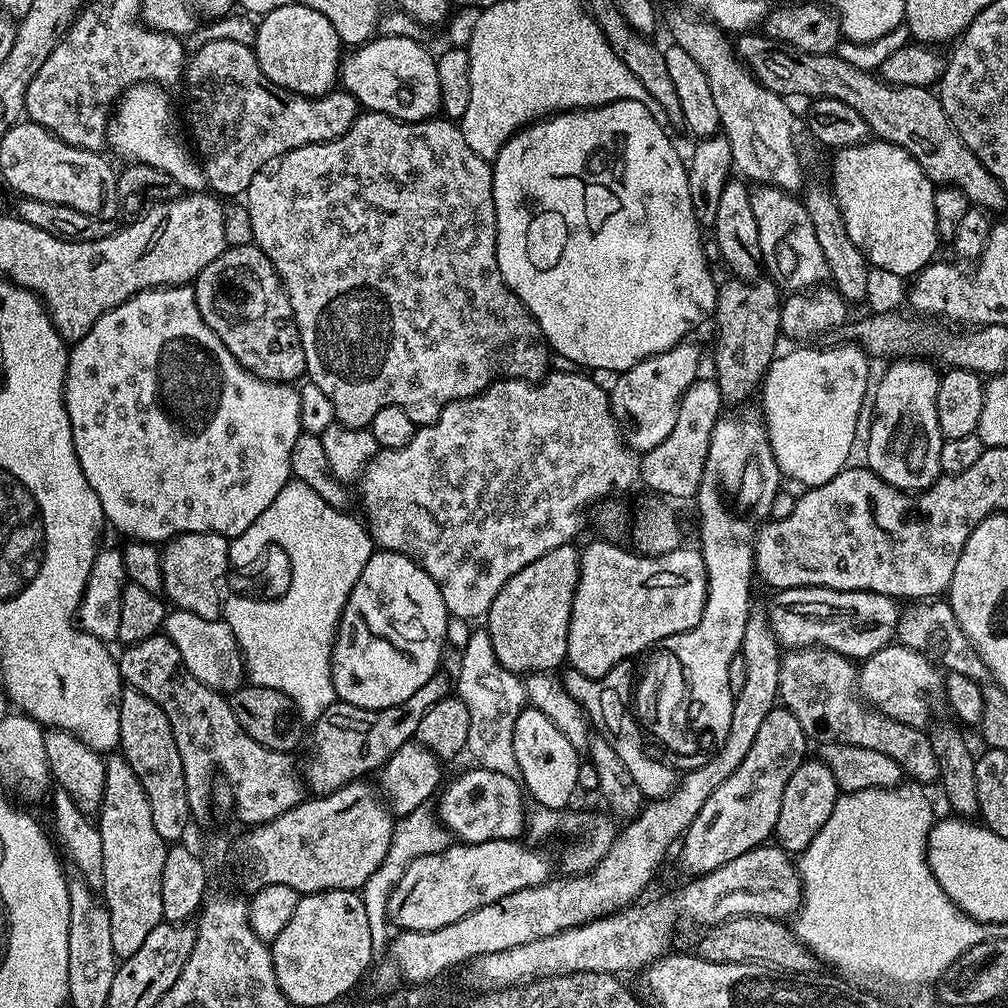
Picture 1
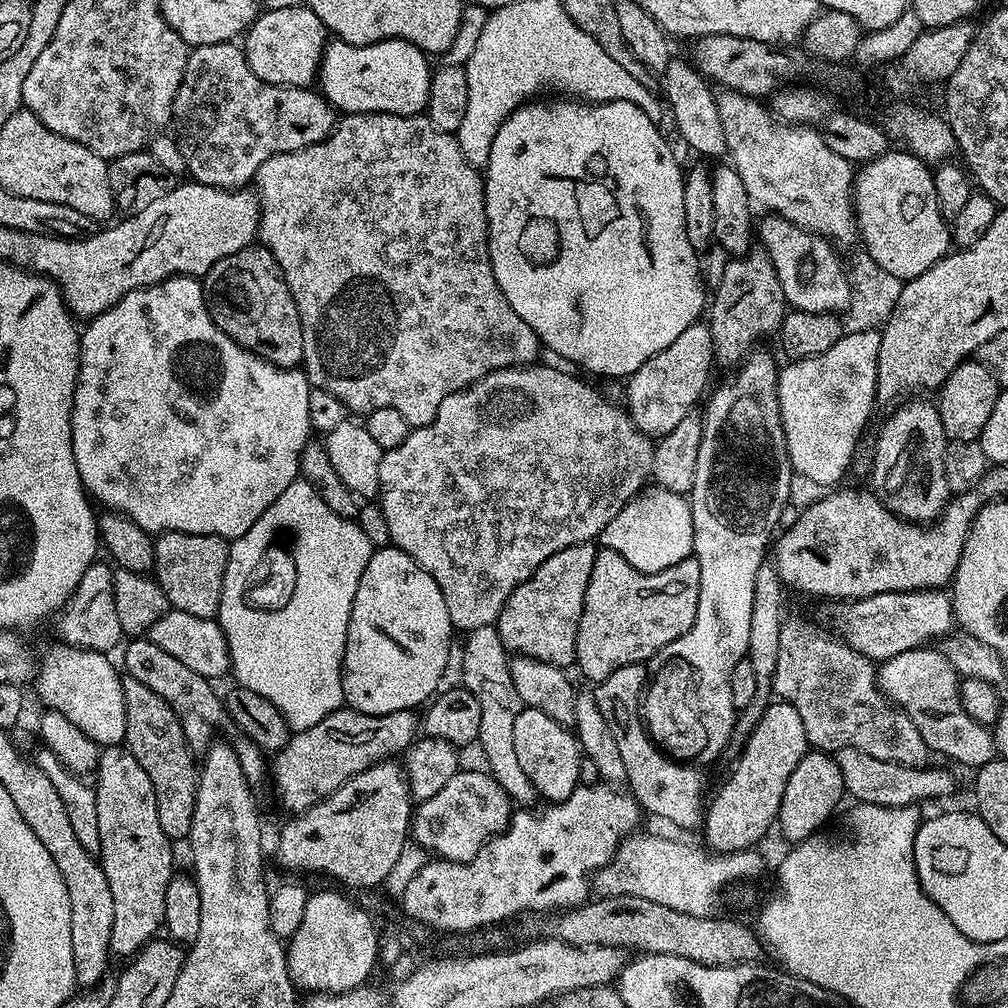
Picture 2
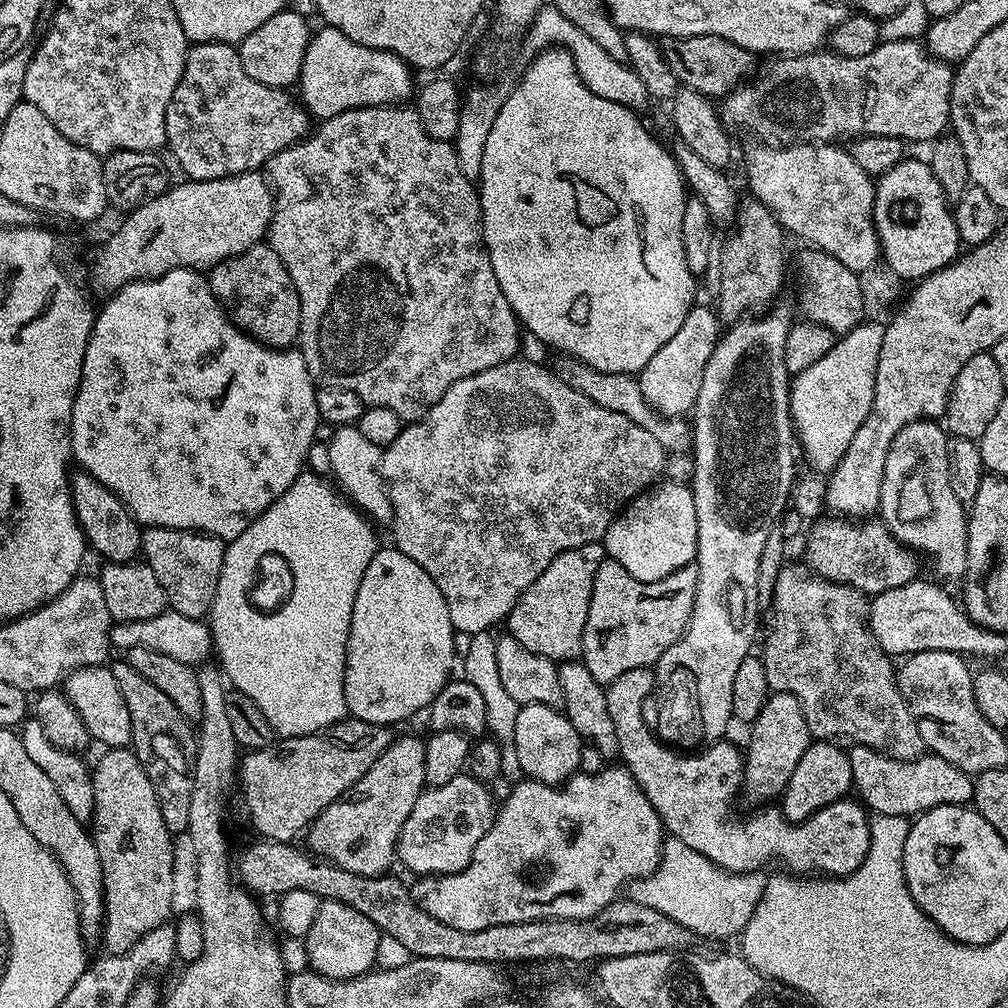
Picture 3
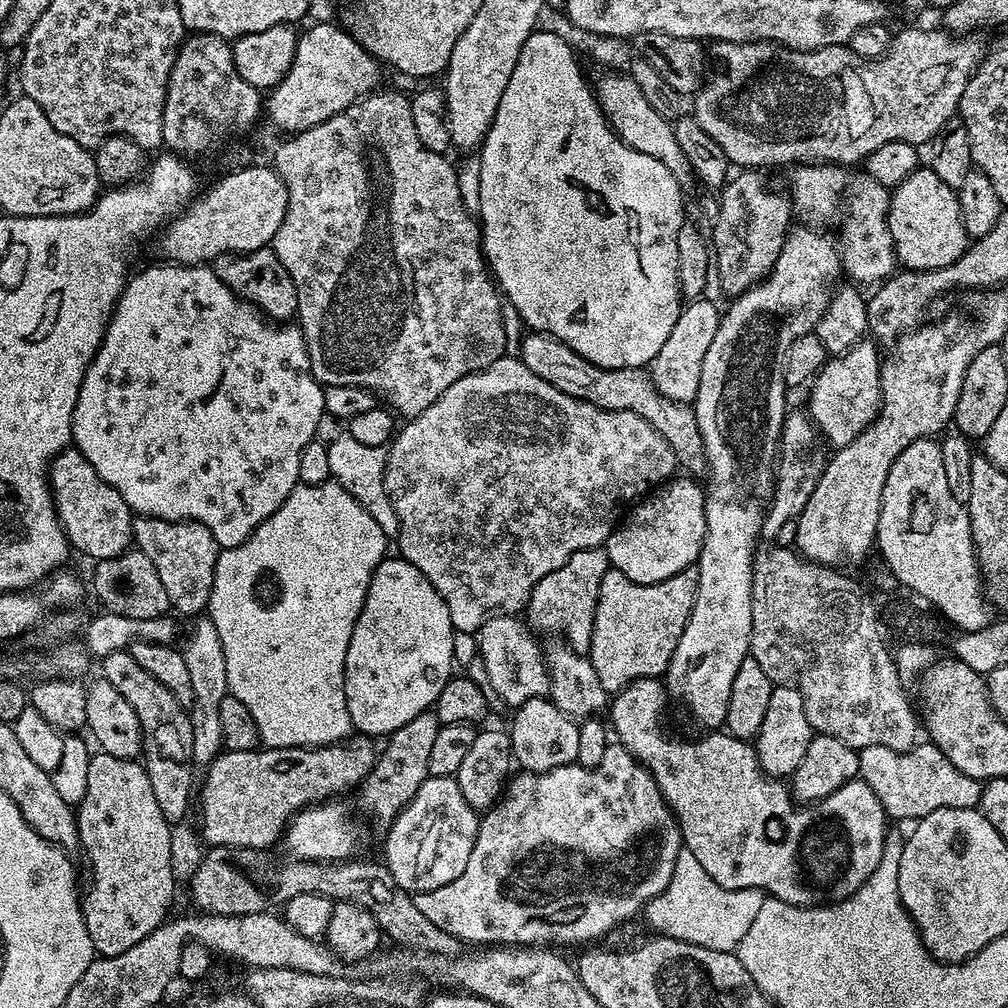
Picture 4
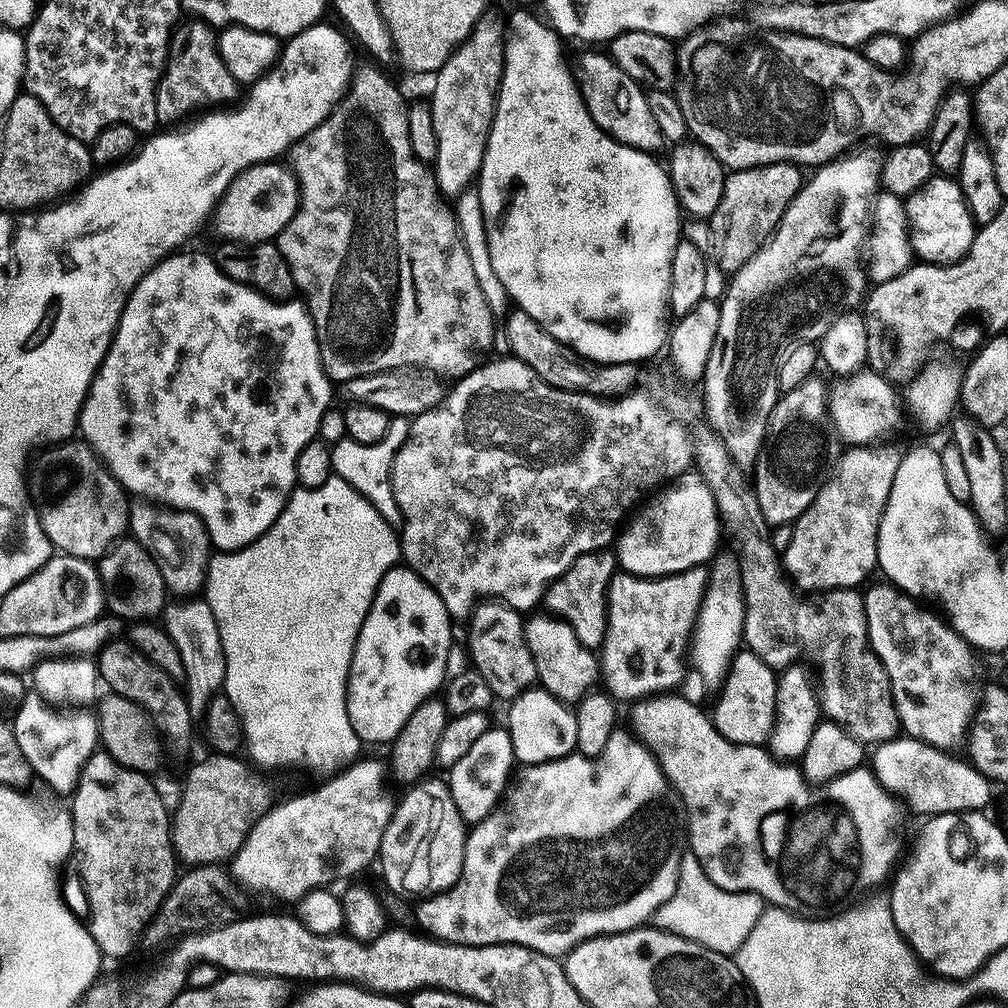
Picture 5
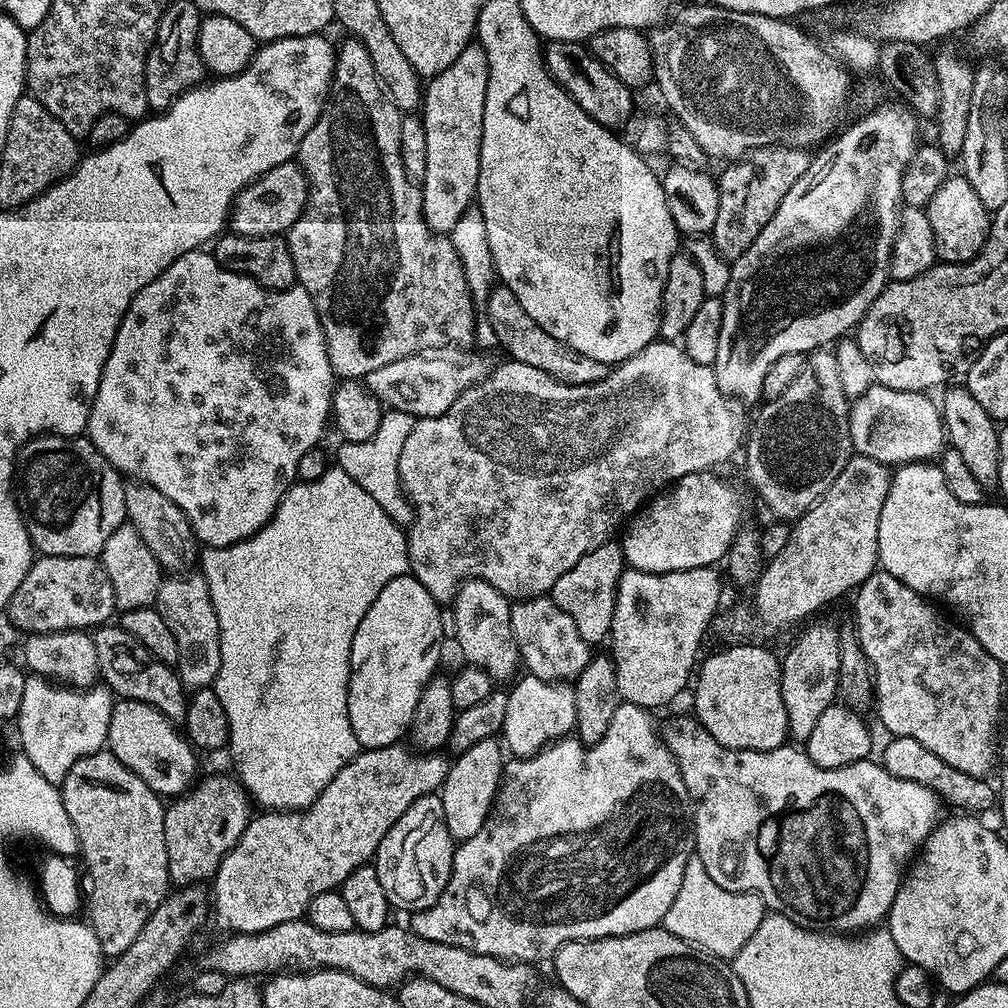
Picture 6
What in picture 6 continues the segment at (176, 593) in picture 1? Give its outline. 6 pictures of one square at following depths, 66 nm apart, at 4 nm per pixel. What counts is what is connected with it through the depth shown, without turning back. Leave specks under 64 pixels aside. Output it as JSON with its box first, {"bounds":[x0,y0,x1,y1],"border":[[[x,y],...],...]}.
{"bounds":[124,479,198,574],"border":[[[129,479],[124,486],[124,497],[127,523],[132,524],[138,534],[142,534],[142,542],[146,542],[161,569],[168,574],[187,573],[197,563],[198,541],[186,514],[178,510],[178,506],[174,506],[174,502],[166,498],[162,490],[154,490],[154,486],[145,480]]]}

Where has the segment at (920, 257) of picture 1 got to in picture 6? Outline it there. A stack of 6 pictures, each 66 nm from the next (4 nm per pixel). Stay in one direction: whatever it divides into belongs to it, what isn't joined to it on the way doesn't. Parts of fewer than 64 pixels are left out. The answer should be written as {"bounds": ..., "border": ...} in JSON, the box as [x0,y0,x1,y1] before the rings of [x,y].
{"bounds":[926,175,990,264],"border":[[[949,175],[938,194],[928,204],[926,215],[934,230],[936,251],[943,263],[968,264],[984,250],[984,243],[988,237],[990,213],[986,210],[986,206],[982,206],[978,194],[974,194],[970,182],[966,182],[964,175]]]}

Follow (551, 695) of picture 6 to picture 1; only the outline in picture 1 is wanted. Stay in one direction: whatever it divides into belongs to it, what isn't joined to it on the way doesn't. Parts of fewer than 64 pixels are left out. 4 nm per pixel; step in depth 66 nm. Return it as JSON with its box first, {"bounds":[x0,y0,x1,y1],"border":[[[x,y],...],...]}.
{"bounds":[514,706,582,809],"border":[[[525,706],[514,725],[514,753],[521,770],[520,780],[527,795],[533,801],[553,809],[567,809],[572,795],[577,795],[578,770],[582,763],[581,753],[570,746],[562,730],[542,714],[542,710]]]}

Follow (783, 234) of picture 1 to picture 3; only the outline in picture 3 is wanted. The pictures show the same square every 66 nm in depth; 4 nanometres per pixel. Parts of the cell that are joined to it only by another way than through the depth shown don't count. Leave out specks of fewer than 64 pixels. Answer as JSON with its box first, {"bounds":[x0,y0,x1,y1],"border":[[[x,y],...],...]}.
{"bounds":[800,250,866,334],"border":[[[804,250],[800,256],[800,304],[804,307],[803,315],[814,324],[821,324],[826,330],[843,334],[857,328],[865,319],[866,313],[859,286],[859,275],[850,266],[842,266],[838,258],[819,250]]]}

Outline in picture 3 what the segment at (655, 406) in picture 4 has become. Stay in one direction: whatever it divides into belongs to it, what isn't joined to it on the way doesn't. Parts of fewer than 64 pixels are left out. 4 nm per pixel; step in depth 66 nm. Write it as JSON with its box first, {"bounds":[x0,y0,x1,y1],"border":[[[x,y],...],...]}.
{"bounds":[554,355,692,453],"border":[[[561,355],[559,359],[560,361],[554,364],[554,371],[562,382],[566,382],[566,386],[578,390],[578,394],[586,394],[590,402],[606,410],[614,410],[614,414],[630,418],[630,422],[642,426],[642,430],[650,430],[650,434],[658,438],[658,442],[667,453],[681,451],[685,446],[691,445],[692,430],[689,421],[683,416],[663,416],[662,413],[655,412],[650,402],[646,402],[640,389],[640,381],[635,375],[626,372],[603,372],[586,362],[573,360],[566,355]]]}

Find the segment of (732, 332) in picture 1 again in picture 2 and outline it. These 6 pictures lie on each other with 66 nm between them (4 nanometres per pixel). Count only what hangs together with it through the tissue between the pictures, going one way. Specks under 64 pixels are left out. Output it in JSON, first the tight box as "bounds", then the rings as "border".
{"bounds":[706,250,786,370],"border":[[[749,250],[739,258],[729,259],[726,270],[722,274],[722,283],[711,293],[710,307],[706,312],[706,323],[712,339],[712,358],[724,370],[732,370],[740,361],[757,347],[763,336],[779,333],[780,324],[786,315],[786,301],[782,294],[782,282],[778,282],[778,274],[774,270],[774,262],[770,262],[768,253],[763,250]]]}

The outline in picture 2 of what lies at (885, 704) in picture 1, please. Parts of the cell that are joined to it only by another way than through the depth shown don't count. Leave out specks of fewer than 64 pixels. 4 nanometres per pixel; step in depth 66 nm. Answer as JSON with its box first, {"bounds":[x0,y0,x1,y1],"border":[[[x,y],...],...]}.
{"bounds":[876,646,996,770],"border":[[[932,646],[894,654],[894,658],[879,665],[876,674],[880,691],[908,715],[914,726],[918,726],[918,734],[922,734],[922,742],[926,742],[929,753],[941,752],[942,755],[965,764],[969,770],[975,770],[994,759],[996,743],[985,725],[974,722],[974,718],[966,714],[960,697],[961,679],[943,651],[936,649],[935,652]]]}

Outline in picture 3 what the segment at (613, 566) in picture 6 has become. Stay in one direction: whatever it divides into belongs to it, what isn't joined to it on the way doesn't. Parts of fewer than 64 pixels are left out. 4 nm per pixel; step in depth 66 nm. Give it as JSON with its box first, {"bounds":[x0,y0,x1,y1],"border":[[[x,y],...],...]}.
{"bounds":[506,543,606,662],"border":[[[603,543],[584,544],[581,548],[566,550],[530,582],[530,586],[518,598],[506,621],[507,635],[512,636],[526,650],[534,654],[542,654],[557,662],[580,660],[582,650],[582,634],[586,630],[586,614],[590,614],[590,594],[594,590],[594,574],[598,574],[598,566],[606,559]]]}

